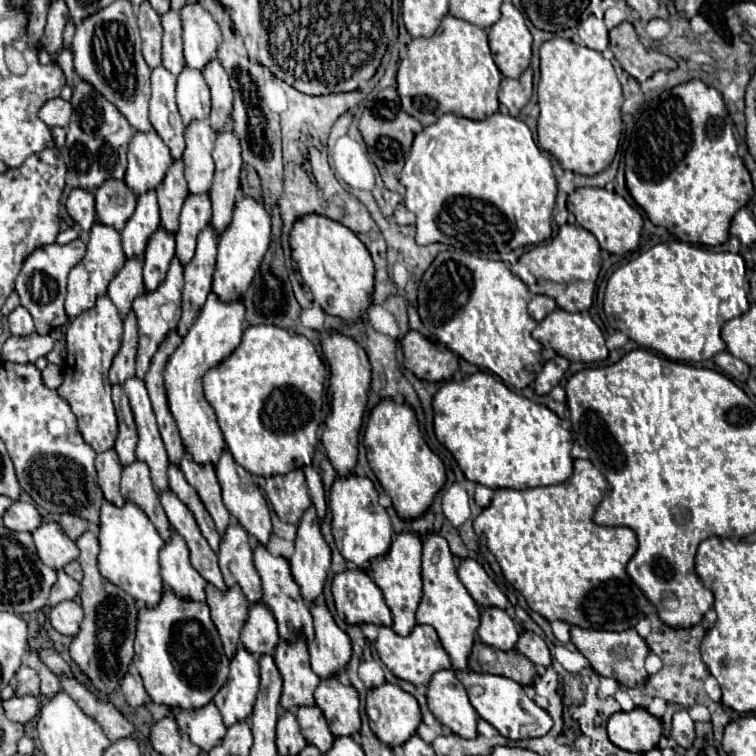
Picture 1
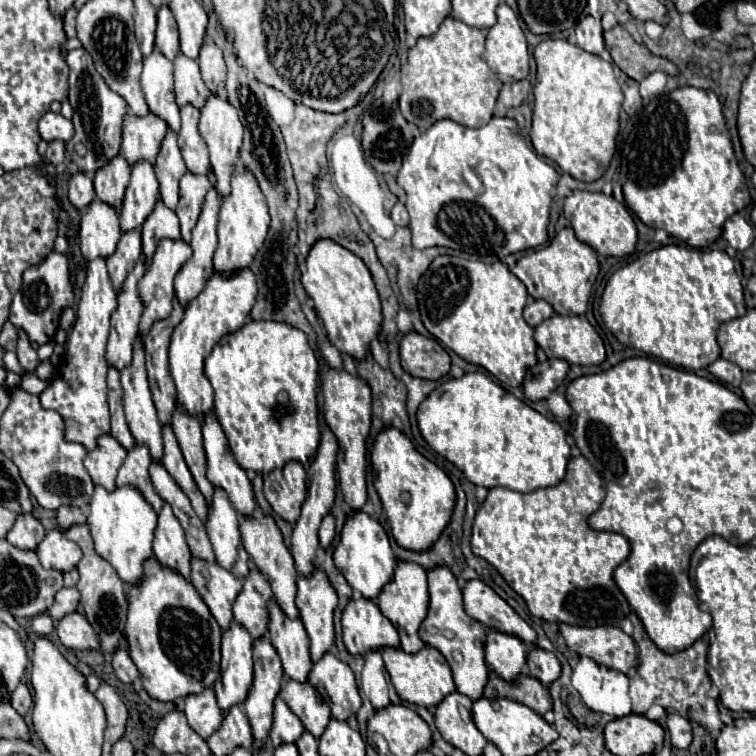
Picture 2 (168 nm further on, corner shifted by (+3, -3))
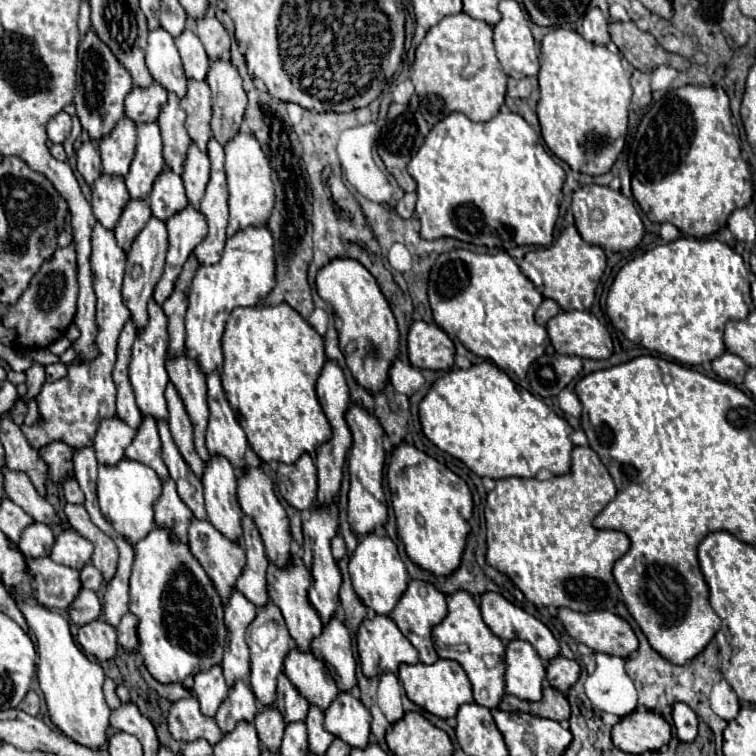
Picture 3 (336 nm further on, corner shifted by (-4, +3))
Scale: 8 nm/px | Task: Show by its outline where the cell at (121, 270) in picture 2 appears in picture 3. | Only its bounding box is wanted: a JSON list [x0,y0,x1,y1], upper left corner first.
[115,201,151,253]

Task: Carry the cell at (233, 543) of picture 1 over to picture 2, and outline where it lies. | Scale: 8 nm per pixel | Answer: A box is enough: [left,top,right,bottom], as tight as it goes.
[206,487,248,577]

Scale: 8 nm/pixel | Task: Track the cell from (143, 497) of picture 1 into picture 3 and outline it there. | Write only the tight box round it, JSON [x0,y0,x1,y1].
[125,417,169,481]

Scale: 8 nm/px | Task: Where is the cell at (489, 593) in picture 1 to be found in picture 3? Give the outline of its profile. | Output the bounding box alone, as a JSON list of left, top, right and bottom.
[479,591,559,661]

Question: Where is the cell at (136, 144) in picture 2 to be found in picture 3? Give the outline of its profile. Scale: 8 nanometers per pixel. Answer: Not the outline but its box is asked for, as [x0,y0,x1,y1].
[125,83,167,125]

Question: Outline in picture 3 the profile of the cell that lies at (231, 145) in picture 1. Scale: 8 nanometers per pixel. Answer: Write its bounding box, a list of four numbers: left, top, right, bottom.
[207,59,247,145]

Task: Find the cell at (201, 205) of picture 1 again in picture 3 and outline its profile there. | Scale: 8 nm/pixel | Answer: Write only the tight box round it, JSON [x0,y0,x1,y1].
[183,143,209,209]

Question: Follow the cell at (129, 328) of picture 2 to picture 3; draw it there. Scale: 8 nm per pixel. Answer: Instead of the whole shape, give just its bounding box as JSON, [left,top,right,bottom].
[123,217,167,333]

